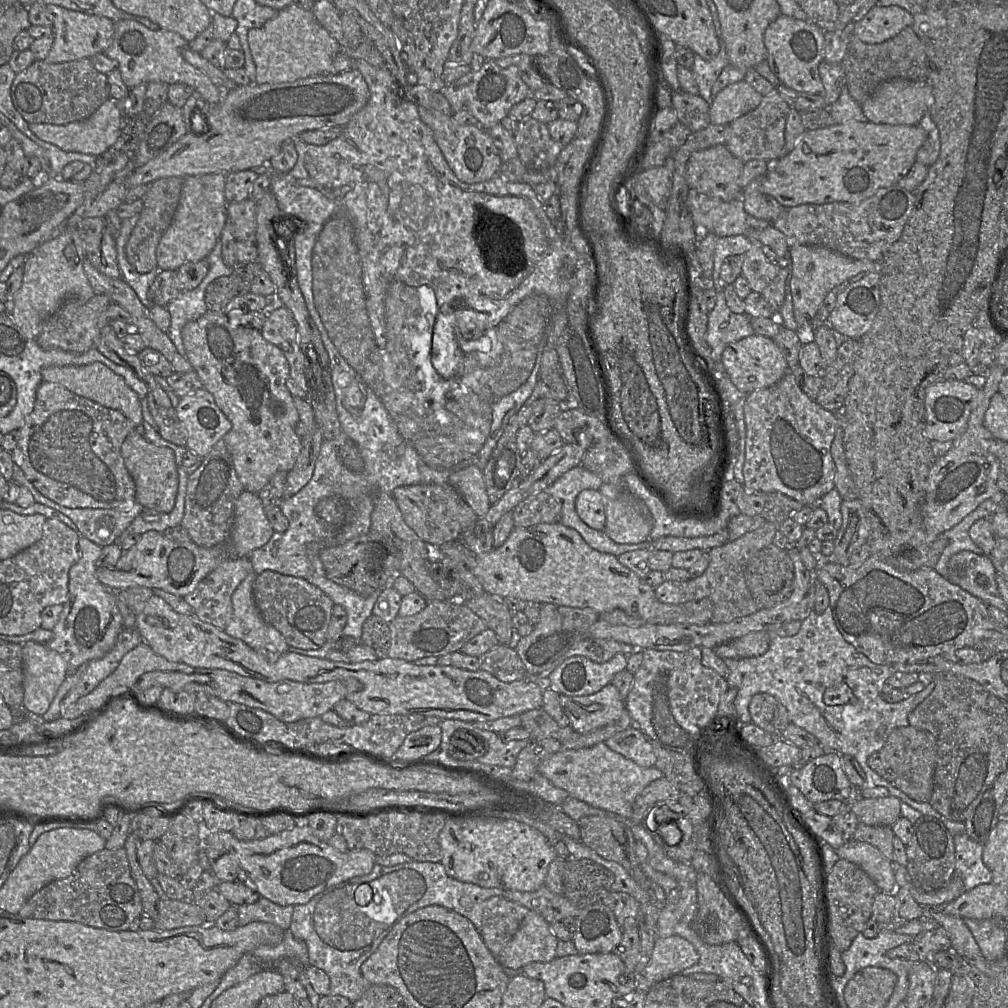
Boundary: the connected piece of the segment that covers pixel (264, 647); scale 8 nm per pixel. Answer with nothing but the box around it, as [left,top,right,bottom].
[224,572,289,662]

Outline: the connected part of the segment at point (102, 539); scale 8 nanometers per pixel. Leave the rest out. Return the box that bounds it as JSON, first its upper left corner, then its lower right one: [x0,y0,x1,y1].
[12,463,144,547]

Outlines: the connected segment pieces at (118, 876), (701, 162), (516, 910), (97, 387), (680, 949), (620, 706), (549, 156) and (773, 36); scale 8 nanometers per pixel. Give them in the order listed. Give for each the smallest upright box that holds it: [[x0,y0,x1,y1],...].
[[18,847,142,931],[686,144,744,202],[481,896,530,958],[41,362,144,426],[644,935,699,985],[560,683,625,733],[514,116,564,170],[764,16,824,94]]

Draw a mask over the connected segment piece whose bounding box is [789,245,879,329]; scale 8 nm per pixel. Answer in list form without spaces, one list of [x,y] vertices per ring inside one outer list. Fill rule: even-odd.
[[[793,246],[789,249],[789,255],[792,263],[789,291],[792,295],[794,318],[800,329],[813,328],[817,311],[834,287],[858,273],[879,272],[879,263],[850,258],[822,246]]]

